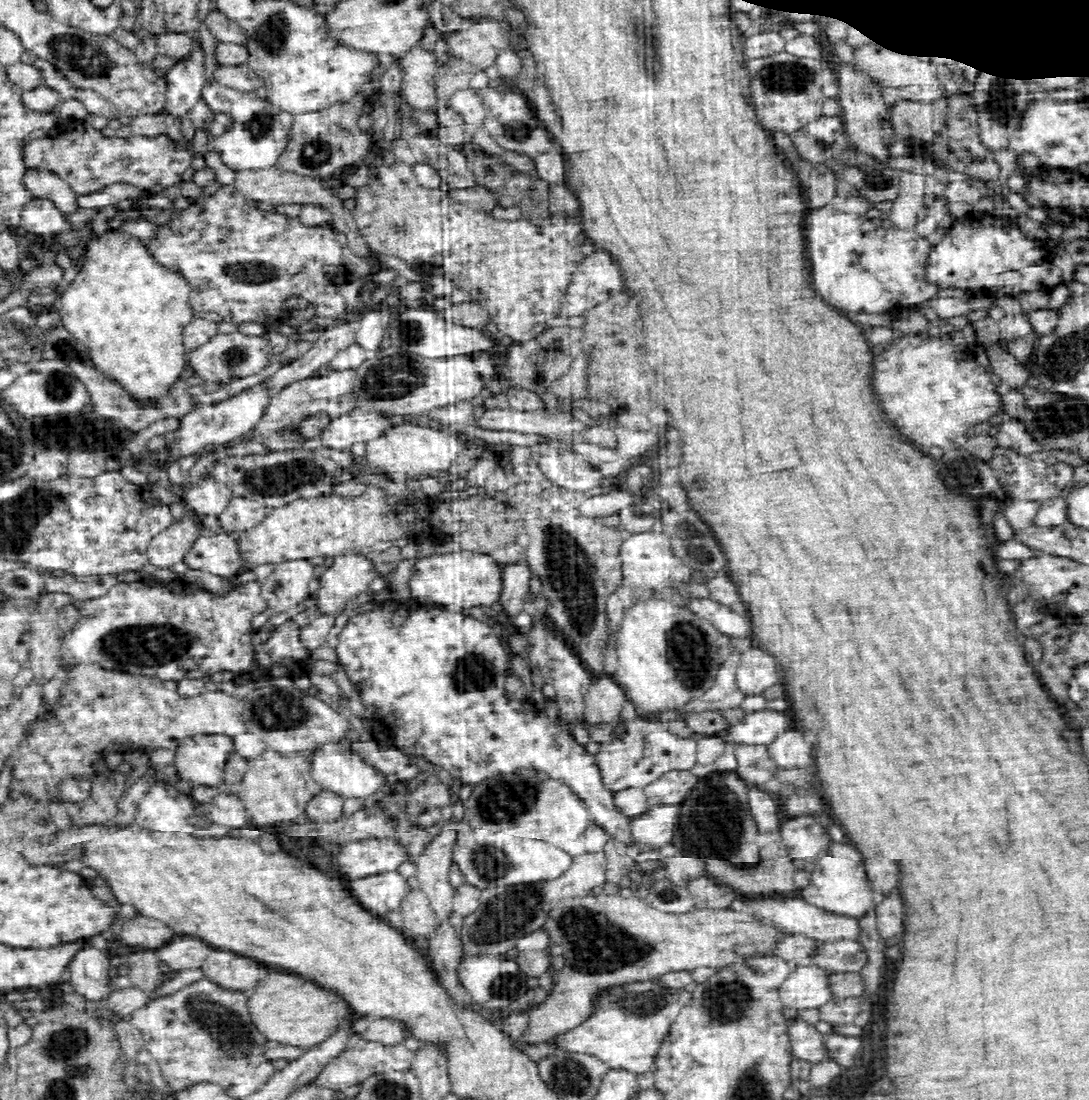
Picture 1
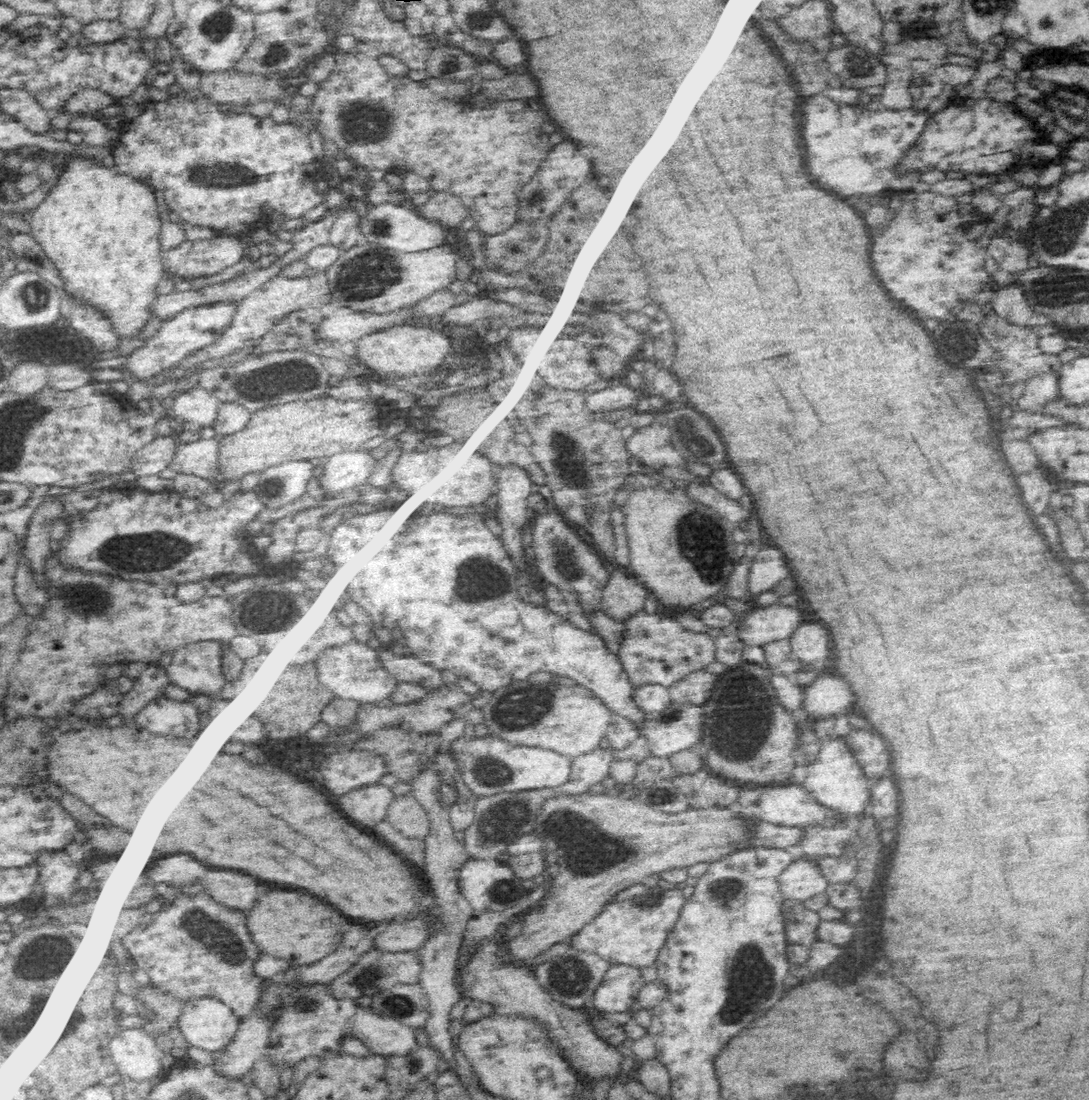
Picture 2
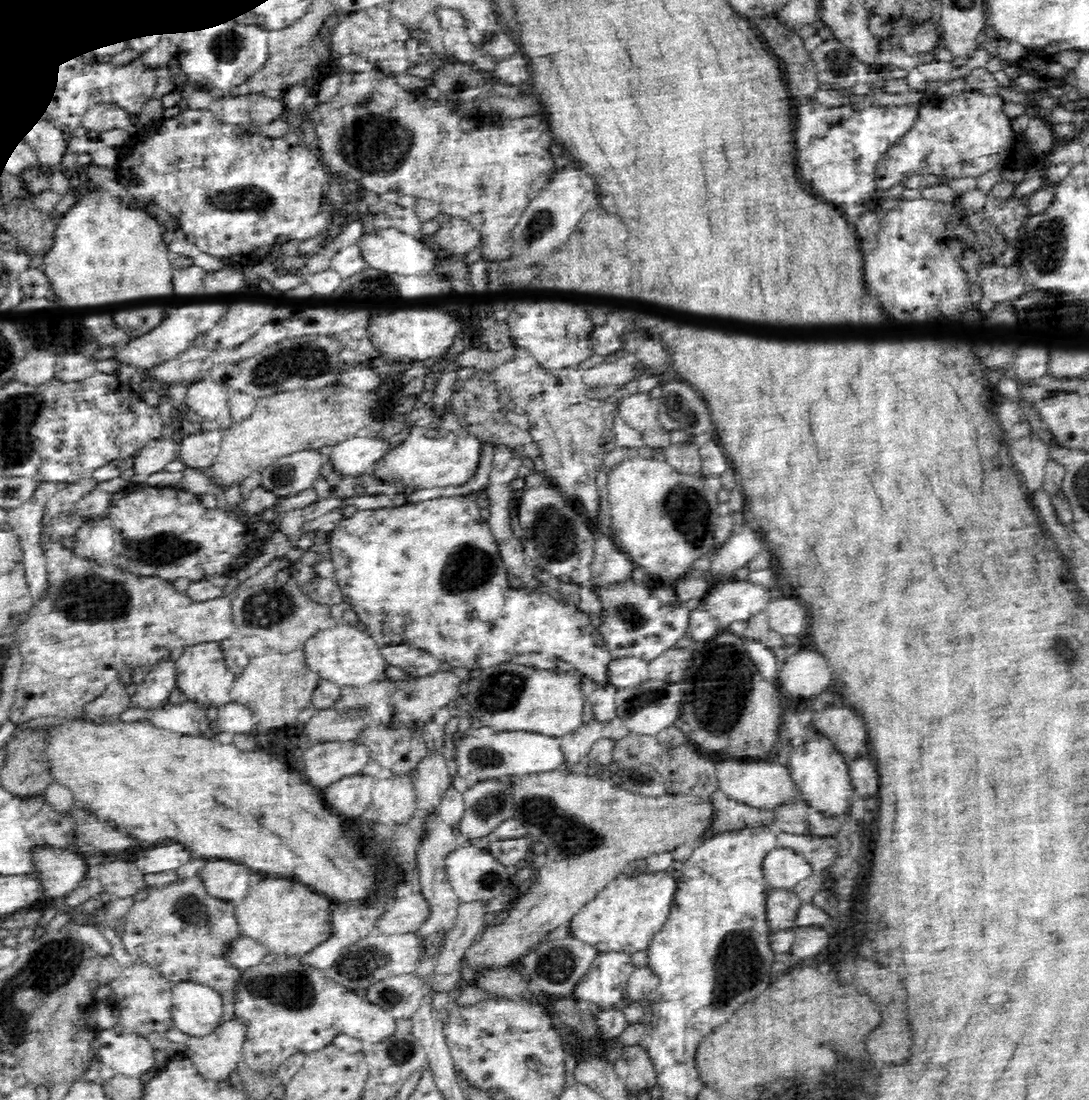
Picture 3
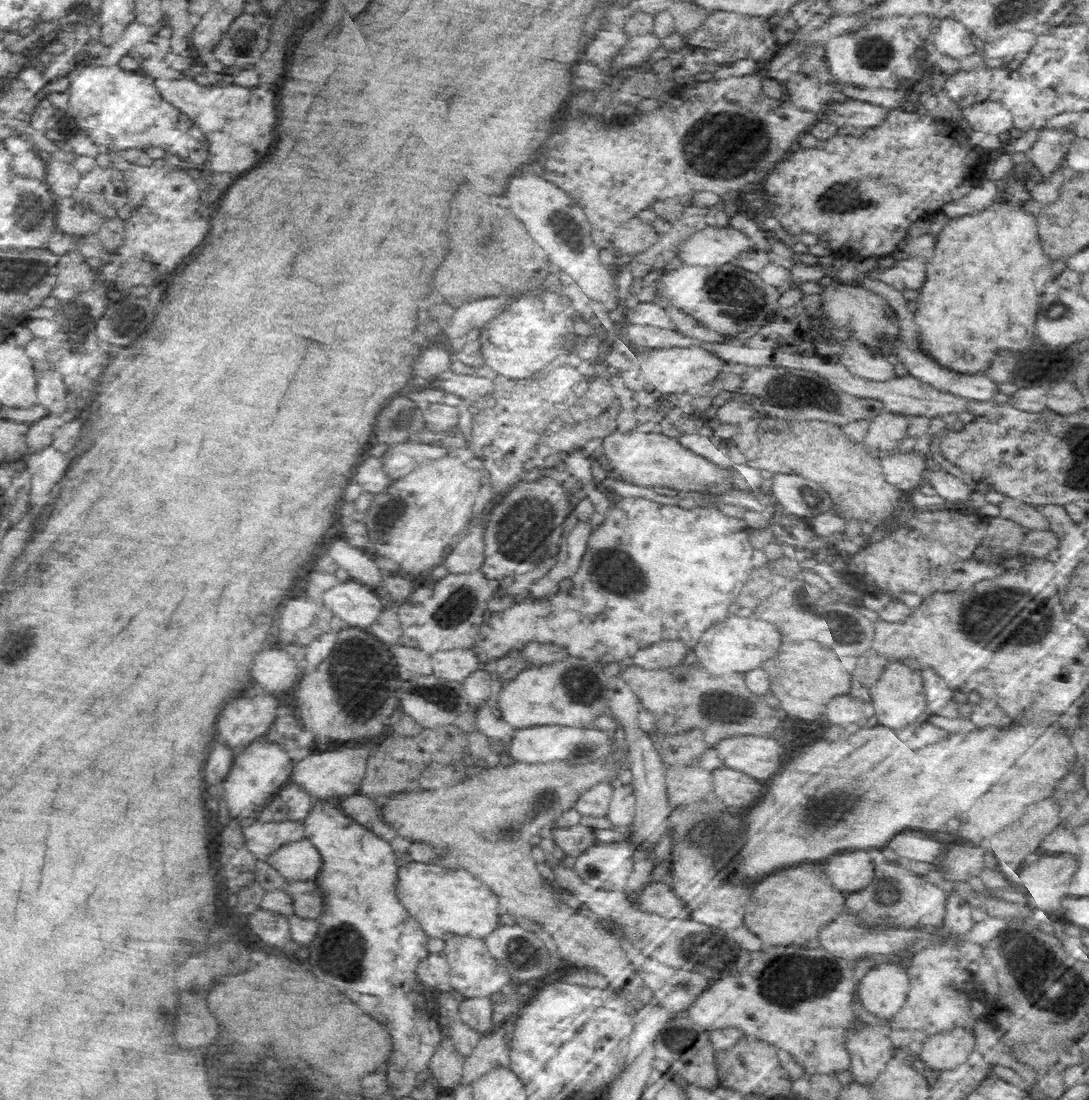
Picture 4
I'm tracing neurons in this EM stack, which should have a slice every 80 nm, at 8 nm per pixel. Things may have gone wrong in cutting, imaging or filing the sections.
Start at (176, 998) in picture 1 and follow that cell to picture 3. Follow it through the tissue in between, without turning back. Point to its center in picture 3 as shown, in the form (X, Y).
(183, 930)

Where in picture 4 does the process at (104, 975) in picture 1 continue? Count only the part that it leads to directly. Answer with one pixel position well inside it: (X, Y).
(1042, 885)

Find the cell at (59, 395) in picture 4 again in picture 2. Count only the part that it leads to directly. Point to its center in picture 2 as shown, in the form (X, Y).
(1040, 392)

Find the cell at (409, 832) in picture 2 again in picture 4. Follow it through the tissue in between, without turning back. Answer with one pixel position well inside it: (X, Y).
(685, 784)

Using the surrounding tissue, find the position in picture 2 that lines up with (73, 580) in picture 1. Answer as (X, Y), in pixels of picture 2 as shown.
(61, 492)

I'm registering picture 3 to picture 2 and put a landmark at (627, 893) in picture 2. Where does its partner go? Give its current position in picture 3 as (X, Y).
(614, 879)

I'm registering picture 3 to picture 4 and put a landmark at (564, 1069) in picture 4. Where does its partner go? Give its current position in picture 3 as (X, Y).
(514, 1080)

